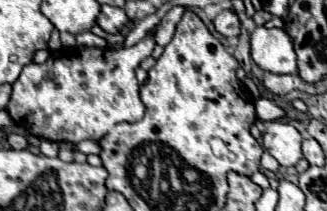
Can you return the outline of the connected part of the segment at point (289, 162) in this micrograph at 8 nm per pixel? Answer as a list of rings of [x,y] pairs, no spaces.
[[[273,120],[263,122],[265,132],[261,138],[263,148],[281,164],[281,166],[295,166],[301,158],[301,134],[299,130],[285,122],[285,120]]]

